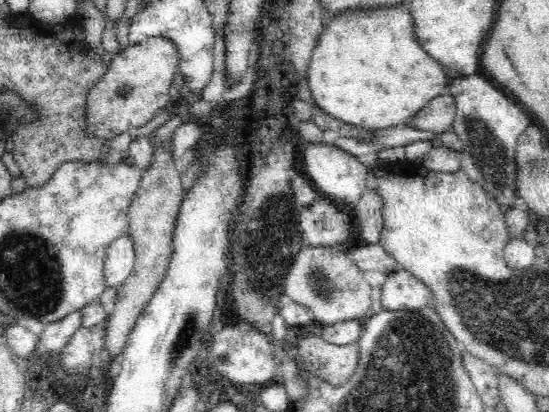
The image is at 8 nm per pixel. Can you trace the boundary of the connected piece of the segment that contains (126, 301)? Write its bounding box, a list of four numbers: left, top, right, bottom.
[102,139,183,358]

